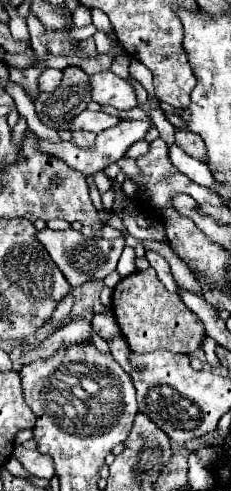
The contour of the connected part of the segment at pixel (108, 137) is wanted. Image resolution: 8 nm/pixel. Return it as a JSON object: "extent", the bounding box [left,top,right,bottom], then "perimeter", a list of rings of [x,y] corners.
{"extent":[35,117,153,175],"perimeter":[[[151,117],[139,119],[139,121],[121,121],[117,127],[111,127],[109,131],[101,131],[101,133],[97,135],[95,145],[93,145],[93,147],[85,147],[85,149],[83,149],[83,147],[77,147],[73,141],[51,143],[51,141],[41,139],[41,137],[35,137],[35,141],[37,141],[37,147],[39,147],[41,153],[51,155],[51,157],[57,157],[57,159],[63,159],[69,167],[81,171],[83,175],[93,175],[93,173],[97,173],[97,171],[103,171],[107,165],[115,163],[119,157],[123,157],[123,155],[127,153],[127,149],[129,149],[133,143],[145,139],[145,135],[147,135],[147,131],[151,129],[151,125],[153,125]]]}

